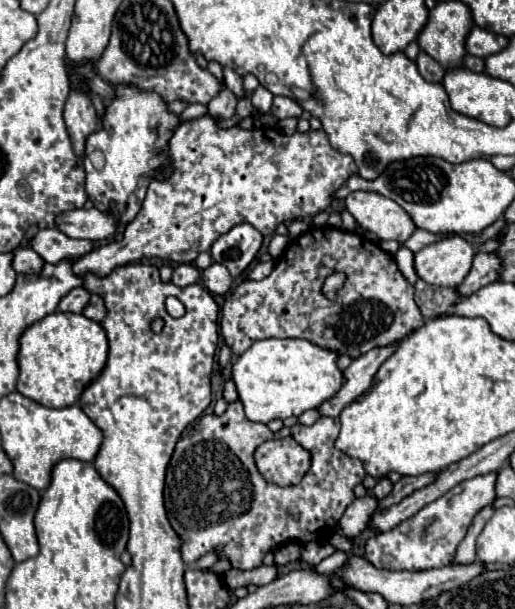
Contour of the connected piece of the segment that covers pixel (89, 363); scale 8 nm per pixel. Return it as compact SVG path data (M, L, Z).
M50 313L42 321L34 323L20 339L20 377L16 389L44 405L44 407L70 407L74 405L82 391L100 375L108 359L108 339L106 331L98 321L92 321L76 313Z

